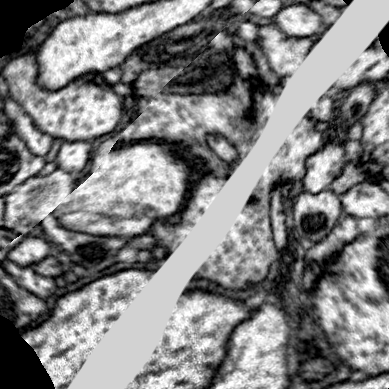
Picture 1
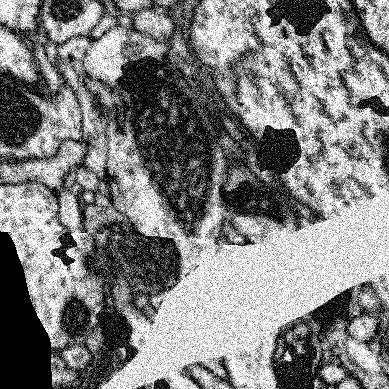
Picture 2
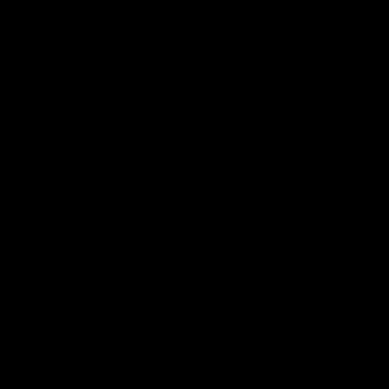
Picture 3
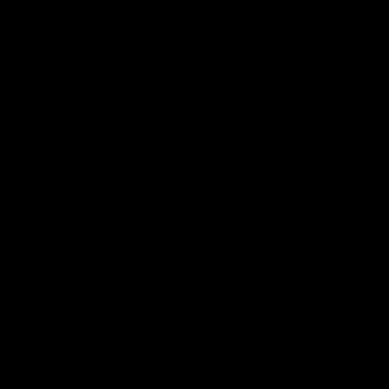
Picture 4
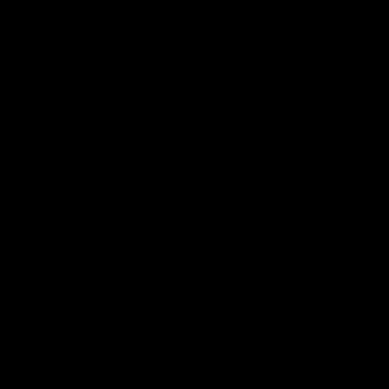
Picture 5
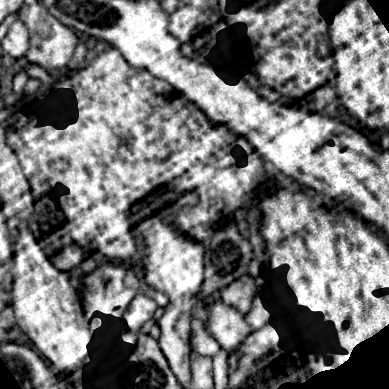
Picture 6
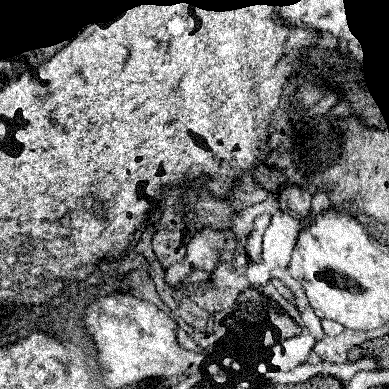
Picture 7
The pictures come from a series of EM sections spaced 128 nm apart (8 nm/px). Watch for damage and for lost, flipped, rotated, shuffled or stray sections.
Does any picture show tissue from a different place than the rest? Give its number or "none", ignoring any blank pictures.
7

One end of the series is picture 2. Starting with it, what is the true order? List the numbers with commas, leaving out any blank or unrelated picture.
2, 1, 6

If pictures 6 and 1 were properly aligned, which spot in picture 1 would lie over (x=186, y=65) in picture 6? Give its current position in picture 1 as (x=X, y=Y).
(x=301, y=213)

